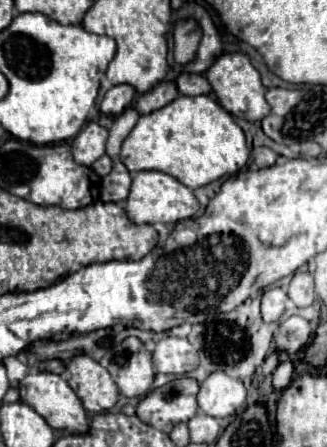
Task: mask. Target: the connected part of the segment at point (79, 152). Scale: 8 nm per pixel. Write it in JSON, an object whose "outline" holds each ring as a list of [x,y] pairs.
{"outline":[[[89,122],[71,142],[71,152],[75,162],[91,166],[97,158],[105,154],[105,142],[107,142],[107,130],[97,122]]]}

